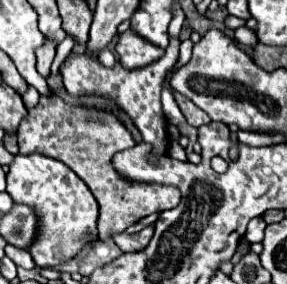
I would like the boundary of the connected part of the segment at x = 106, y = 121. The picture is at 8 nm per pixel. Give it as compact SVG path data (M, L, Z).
M40 95L36 107L28 109L24 121L20 121L16 131L18 147L22 155L42 153L66 163L92 191L98 201L98 237L106 239L112 233L122 233L136 221L150 213L160 213L172 209L180 203L180 191L172 185L160 183L138 183L122 177L114 165L114 153L130 149L136 145L124 123L102 109L88 109L80 105L68 105L56 95Z

